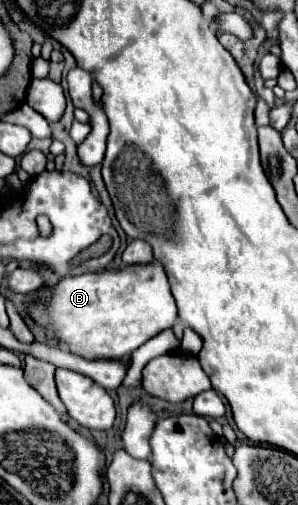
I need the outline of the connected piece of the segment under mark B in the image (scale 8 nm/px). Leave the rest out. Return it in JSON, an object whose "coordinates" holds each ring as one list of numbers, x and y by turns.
{"coordinates":[[159,261,125,265,119,269,103,269,77,277,61,279,49,293,43,305,29,305,31,317,55,333,55,339,69,347,75,355,85,359,123,359,129,357,137,347,155,337,157,333,173,327,177,321,177,305,169,289,167,275]]}

